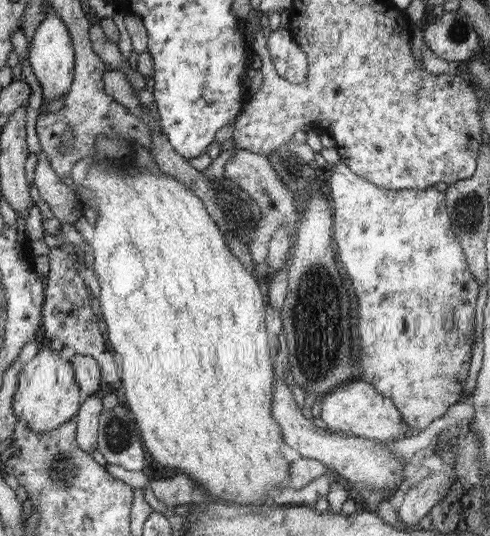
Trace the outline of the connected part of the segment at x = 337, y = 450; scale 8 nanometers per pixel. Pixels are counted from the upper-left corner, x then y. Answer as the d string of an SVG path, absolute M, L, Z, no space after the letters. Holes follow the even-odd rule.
M281 378L274 384L273 415L291 448L297 450L303 458L318 460L328 471L334 472L343 481L357 484L355 488L364 492L383 488L385 492L389 492L389 495L385 496L385 499L389 500L397 490L405 489L408 485L406 481L401 481L401 478L404 478L405 465L392 451L395 440L379 442L317 427L311 419L307 419L301 413L301 408L295 404L293 393ZM374 444L382 446L382 453L376 451Z

